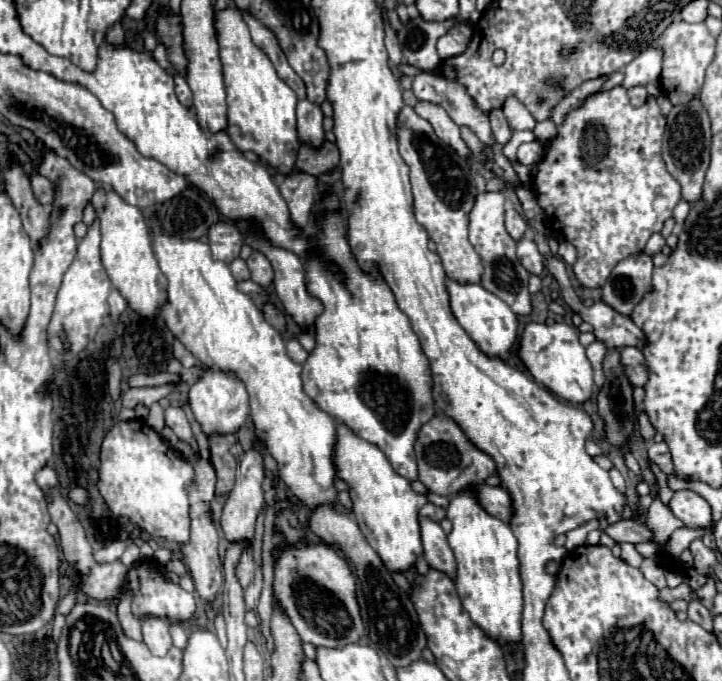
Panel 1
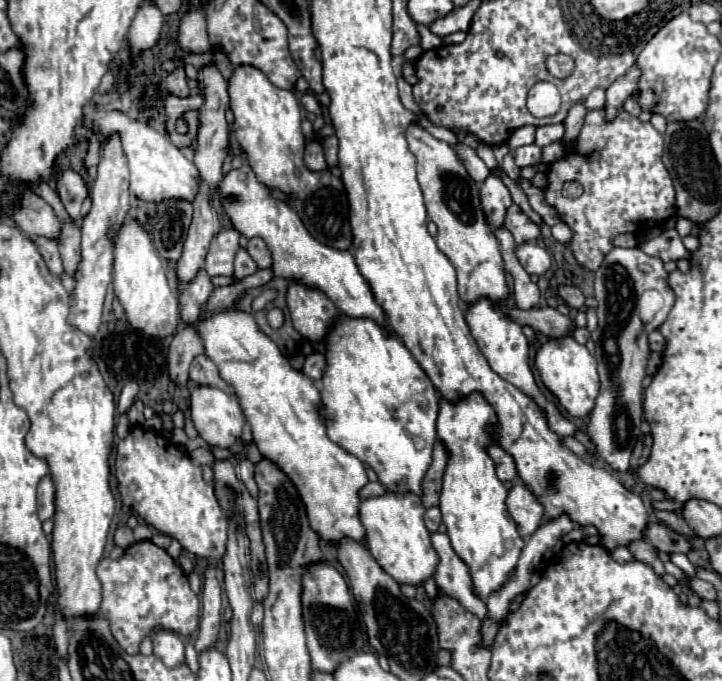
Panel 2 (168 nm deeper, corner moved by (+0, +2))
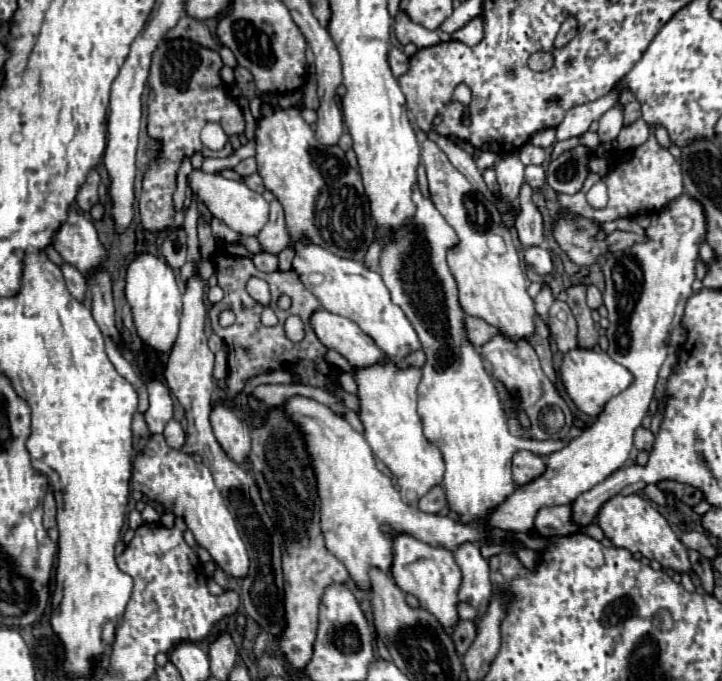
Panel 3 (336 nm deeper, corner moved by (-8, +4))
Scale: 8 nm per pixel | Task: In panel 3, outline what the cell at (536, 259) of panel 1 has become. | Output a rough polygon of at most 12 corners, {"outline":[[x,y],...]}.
{"outline":[[529,246],[525,264],[545,276],[553,270],[551,254],[545,246]]}

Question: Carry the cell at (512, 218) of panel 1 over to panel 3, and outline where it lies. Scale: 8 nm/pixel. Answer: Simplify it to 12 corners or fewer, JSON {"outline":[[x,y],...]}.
{"outline":[[523,184],[515,228],[525,248],[545,240],[543,216]]}

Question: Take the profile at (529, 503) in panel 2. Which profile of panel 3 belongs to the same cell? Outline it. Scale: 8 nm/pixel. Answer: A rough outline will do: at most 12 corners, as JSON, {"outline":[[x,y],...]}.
{"outline":[[545,506],[535,516],[539,536],[569,536],[569,506]]}

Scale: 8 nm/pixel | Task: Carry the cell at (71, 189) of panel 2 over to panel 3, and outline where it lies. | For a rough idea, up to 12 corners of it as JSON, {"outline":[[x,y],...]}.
{"outline":[[91,170],[75,202],[85,214],[99,202],[97,170]]}

